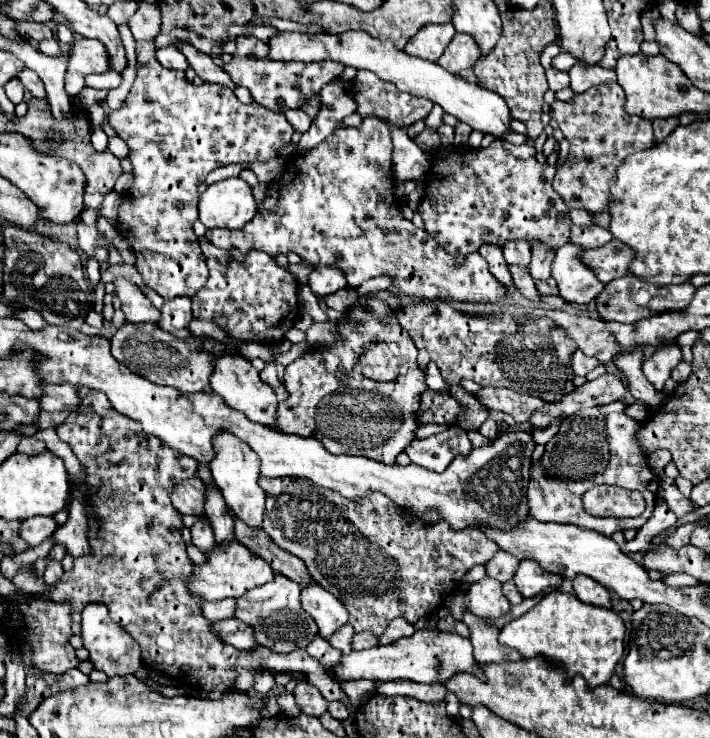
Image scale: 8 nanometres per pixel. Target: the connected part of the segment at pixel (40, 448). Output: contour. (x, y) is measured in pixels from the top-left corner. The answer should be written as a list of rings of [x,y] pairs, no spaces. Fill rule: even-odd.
[[[23,438],[21,440],[21,444],[19,444],[19,452],[25,452],[25,454],[31,454],[31,456],[35,456],[37,452],[45,452],[47,448],[45,448],[45,442],[39,442],[39,440],[35,440],[35,438]]]

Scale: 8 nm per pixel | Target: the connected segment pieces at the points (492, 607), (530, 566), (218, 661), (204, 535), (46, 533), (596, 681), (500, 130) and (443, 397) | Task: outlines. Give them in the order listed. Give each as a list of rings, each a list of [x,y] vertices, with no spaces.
[[[489,576],[469,586],[465,602],[467,610],[479,618],[499,618],[509,612],[509,602],[501,592],[501,582]]]
[[[521,560],[513,576],[513,582],[517,584],[517,590],[521,592],[523,598],[531,598],[549,586],[559,588],[563,578],[547,574],[535,560]]]
[[[91,390],[83,402],[81,412],[71,412],[69,418],[57,426],[57,434],[73,448],[85,472],[89,542],[93,554],[77,558],[75,566],[63,572],[53,588],[47,588],[43,576],[37,576],[31,566],[13,576],[11,582],[15,588],[27,594],[47,592],[53,602],[69,602],[73,634],[81,632],[81,612],[87,604],[105,604],[111,618],[141,646],[143,664],[185,682],[189,688],[249,692],[257,668],[267,668],[273,674],[303,672],[309,682],[321,690],[327,702],[339,700],[353,712],[347,694],[333,678],[323,674],[325,668],[303,648],[291,654],[273,654],[267,648],[241,652],[223,644],[209,632],[211,622],[201,616],[201,600],[191,596],[185,588],[193,562],[187,558],[181,536],[183,522],[169,500],[175,478],[191,478],[197,472],[197,460],[175,452],[157,436],[145,434],[135,420],[113,412],[103,392]]]
[[[197,518],[197,522],[191,526],[191,542],[201,550],[201,552],[207,552],[209,548],[213,548],[213,542],[215,542],[215,536],[213,536],[213,530],[211,526]]]
[[[33,516],[29,520],[21,522],[19,536],[29,544],[29,546],[39,546],[45,538],[49,538],[57,528],[57,522],[49,516]]]
[[[555,590],[541,598],[537,606],[507,624],[499,632],[499,642],[521,652],[523,658],[545,658],[561,666],[569,676],[581,674],[589,688],[607,684],[623,656],[625,624],[615,610],[583,604],[575,594]]]
[[[351,30],[343,34],[299,34],[299,32],[279,32],[275,38],[269,40],[269,56],[273,60],[297,60],[297,62],[321,62],[321,60],[335,60],[343,62],[345,66],[353,66],[357,70],[371,70],[381,80],[393,82],[399,90],[409,92],[413,96],[429,98],[433,104],[439,104],[447,114],[457,116],[457,120],[469,124],[473,130],[483,134],[501,136],[509,132],[509,108],[501,96],[489,92],[487,88],[479,88],[441,68],[437,62],[421,60],[415,56],[405,54],[389,40],[381,42],[365,32]]]
[[[427,390],[421,396],[419,422],[421,424],[453,424],[453,418],[461,412],[461,404],[447,392]]]

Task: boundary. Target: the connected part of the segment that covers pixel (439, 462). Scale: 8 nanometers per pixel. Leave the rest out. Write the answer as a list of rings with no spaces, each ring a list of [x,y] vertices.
[[[449,426],[441,434],[413,440],[405,452],[413,464],[433,472],[443,472],[457,454],[469,454],[471,448],[473,446],[467,438],[467,432],[459,426]]]

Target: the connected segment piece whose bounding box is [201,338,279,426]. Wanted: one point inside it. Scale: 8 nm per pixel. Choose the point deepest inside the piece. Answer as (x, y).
(234, 379)

